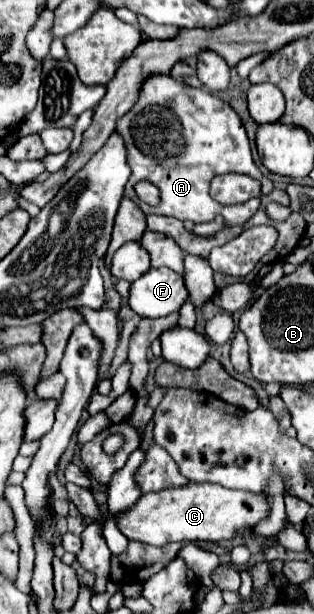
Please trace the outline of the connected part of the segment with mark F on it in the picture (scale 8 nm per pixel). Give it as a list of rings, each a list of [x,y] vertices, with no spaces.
[[[167,267],[149,269],[129,287],[129,307],[139,317],[165,317],[179,311],[187,297],[185,281]]]

